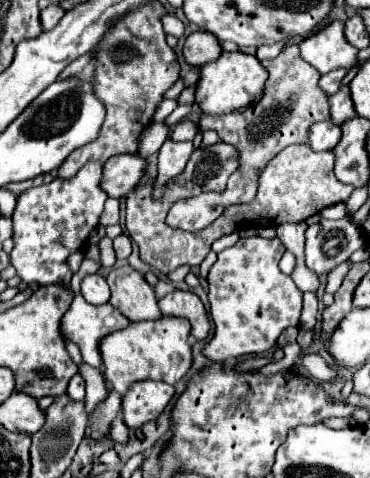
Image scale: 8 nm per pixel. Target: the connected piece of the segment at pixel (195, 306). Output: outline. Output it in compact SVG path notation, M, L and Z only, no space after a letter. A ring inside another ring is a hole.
M189 291L167 293L163 299L159 299L159 309L163 311L163 315L185 317L191 323L191 335L195 339L207 339L211 325L207 319L207 311L195 293Z

